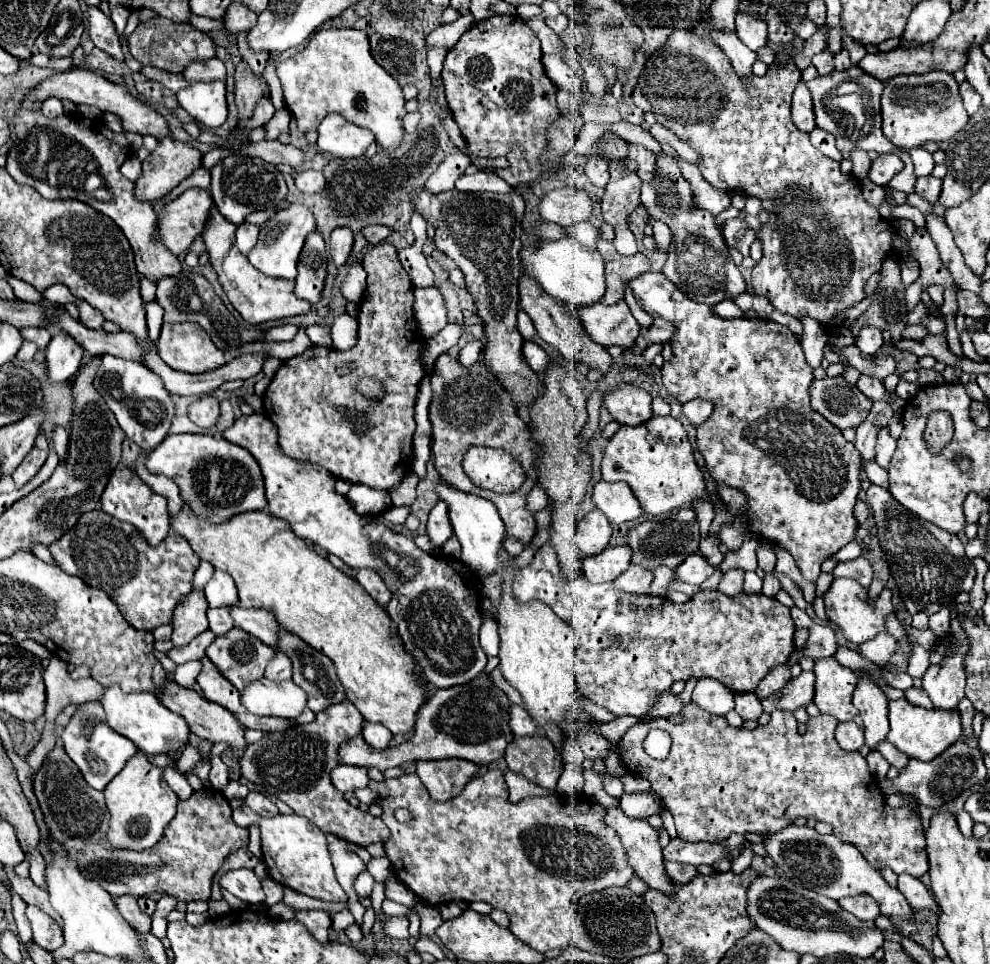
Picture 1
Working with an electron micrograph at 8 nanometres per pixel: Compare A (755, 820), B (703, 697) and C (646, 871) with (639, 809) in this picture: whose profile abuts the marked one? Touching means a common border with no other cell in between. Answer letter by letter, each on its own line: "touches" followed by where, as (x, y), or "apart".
A: touches (659, 795)
B: apart
C: touches (629, 816)

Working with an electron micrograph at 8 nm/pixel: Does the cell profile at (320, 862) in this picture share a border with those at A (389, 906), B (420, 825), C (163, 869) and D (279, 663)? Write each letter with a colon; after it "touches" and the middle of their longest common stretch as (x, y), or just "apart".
A: apart
B: apart
C: touches (233, 818)
D: apart

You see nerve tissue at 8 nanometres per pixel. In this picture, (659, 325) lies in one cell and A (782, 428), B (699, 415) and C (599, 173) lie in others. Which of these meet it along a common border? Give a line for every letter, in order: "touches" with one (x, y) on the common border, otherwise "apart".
A: touches (670, 322)
B: apart
C: apart

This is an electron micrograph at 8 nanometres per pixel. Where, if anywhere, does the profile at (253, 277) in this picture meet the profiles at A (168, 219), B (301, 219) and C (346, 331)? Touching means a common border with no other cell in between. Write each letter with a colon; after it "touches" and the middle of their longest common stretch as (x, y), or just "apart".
A: touches (207, 219)
B: touches (265, 273)
C: apart

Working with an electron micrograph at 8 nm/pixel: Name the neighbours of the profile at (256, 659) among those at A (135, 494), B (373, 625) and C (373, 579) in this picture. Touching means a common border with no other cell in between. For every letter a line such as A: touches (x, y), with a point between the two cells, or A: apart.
A: apart
B: apart
C: apart

